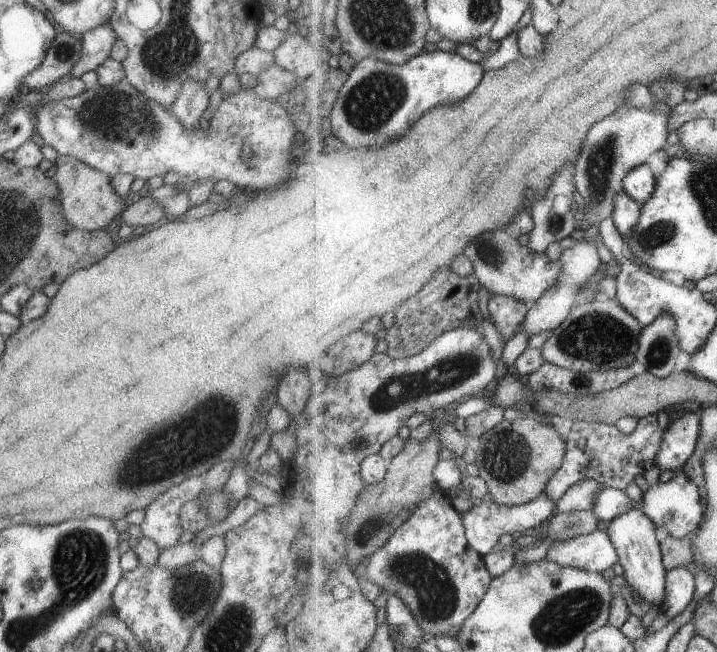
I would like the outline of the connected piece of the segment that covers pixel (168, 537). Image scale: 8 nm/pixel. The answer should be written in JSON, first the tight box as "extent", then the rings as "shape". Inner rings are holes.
{"extent":[141,477,204,551],"shape":[[[191,477],[158,496],[145,509],[144,523],[141,525],[143,536],[150,538],[160,551],[181,545],[180,536],[184,530],[180,526],[180,508],[196,499],[204,484],[204,477]]]}

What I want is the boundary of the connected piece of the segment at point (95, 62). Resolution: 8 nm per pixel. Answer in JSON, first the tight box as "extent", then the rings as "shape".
{"extent":[71,23,117,79],"shape":[[[109,23],[96,26],[81,36],[82,54],[80,60],[71,71],[72,77],[80,79],[82,74],[96,71],[111,54],[117,36]]]}

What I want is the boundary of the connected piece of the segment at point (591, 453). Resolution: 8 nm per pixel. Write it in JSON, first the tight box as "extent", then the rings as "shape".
{"extent":[546,414,664,503],"shape":[[[656,414],[639,420],[638,430],[626,435],[618,426],[600,422],[576,421],[571,429],[568,444],[568,455],[563,468],[552,478],[546,493],[558,503],[568,490],[586,480],[598,480],[607,488],[626,489],[634,483],[636,476],[644,477],[648,470],[656,465],[656,460],[664,443],[664,428]]]}

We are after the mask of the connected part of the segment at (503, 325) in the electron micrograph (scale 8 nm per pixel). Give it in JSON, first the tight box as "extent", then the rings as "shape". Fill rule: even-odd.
{"extent":[489,294,531,345],"shape":[[[495,294],[491,296],[489,311],[494,319],[492,322],[502,335],[505,345],[522,331],[530,310],[531,305],[518,298]]]}

